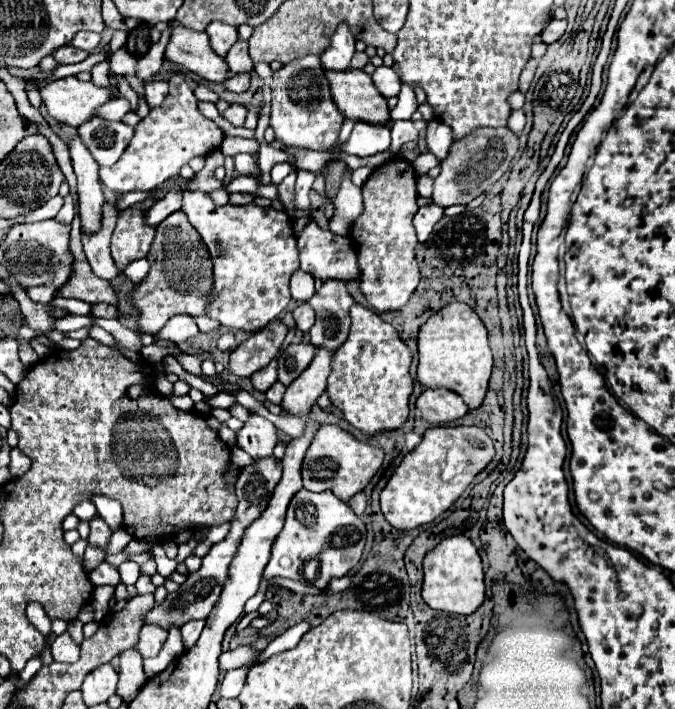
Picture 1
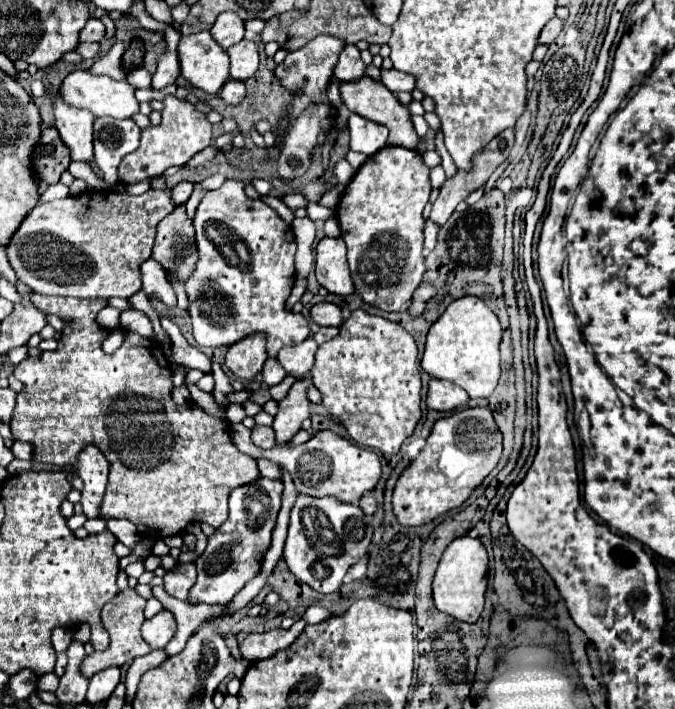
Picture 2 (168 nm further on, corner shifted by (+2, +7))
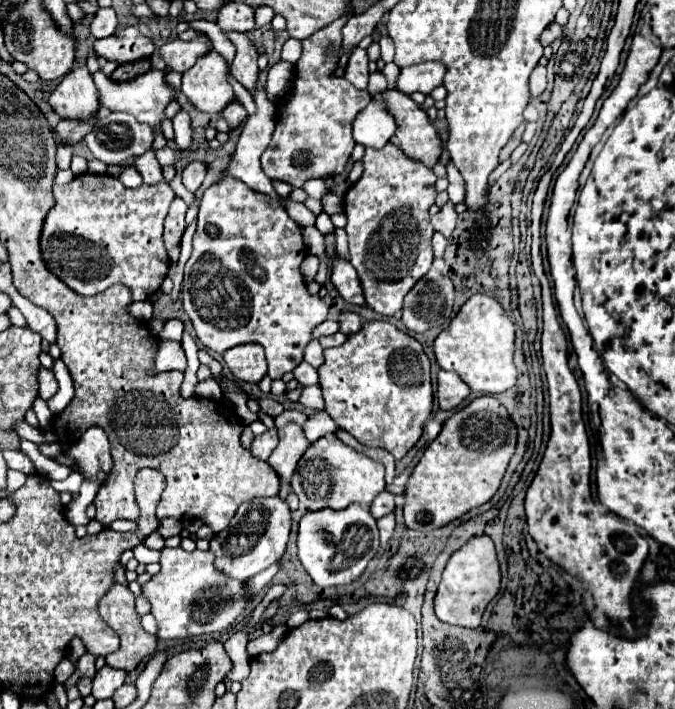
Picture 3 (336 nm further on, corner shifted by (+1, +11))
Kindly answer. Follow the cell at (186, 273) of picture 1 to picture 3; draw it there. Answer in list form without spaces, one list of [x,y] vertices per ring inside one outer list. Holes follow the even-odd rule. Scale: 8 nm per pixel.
[[[176,197],[170,205],[170,211],[168,211],[168,217],[164,221],[164,247],[170,251],[172,247],[176,247],[182,239],[182,233],[184,233],[184,227],[186,227],[186,203]]]

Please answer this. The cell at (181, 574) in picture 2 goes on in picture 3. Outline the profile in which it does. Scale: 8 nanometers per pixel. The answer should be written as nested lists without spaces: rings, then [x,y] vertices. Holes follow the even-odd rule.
[[[180,547],[162,549],[160,573],[142,585],[142,593],[150,597],[160,639],[184,639],[202,633],[224,631],[244,611],[248,603],[244,595],[244,583],[232,581],[218,573],[212,561],[214,557],[210,551],[196,549],[188,553]]]

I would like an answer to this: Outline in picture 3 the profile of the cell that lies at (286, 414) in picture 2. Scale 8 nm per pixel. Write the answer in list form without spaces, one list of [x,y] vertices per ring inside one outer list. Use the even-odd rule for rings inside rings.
[[[286,423],[282,429],[278,429],[280,443],[272,451],[272,457],[268,459],[270,467],[282,477],[284,481],[290,481],[298,459],[302,453],[310,447],[310,441],[306,439],[302,427],[298,423]]]

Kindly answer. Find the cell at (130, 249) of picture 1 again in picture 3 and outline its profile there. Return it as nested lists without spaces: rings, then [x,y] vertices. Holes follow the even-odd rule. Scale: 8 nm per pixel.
[[[84,173],[64,187],[54,187],[54,199],[56,205],[48,211],[40,233],[40,253],[50,273],[54,273],[78,295],[96,295],[120,283],[132,291],[134,301],[144,301],[160,289],[170,265],[162,243],[162,223],[170,203],[174,201],[174,191],[168,183],[162,181],[158,185],[126,189],[118,179],[110,175]]]

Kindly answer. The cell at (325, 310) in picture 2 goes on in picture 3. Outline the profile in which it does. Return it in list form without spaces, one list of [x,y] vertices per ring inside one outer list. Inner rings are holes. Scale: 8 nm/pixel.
[[[340,311],[340,315],[338,315],[338,325],[340,325],[340,331],[342,331],[344,335],[352,335],[352,333],[356,333],[356,331],[360,329],[362,317],[356,315],[356,313],[352,313],[352,311]]]

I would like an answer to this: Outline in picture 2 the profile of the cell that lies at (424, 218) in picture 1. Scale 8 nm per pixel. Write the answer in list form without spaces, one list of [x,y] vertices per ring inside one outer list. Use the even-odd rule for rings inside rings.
[[[427,221],[427,225],[425,225],[425,247],[427,247],[429,251],[433,251],[433,249],[435,249],[437,233],[439,233],[439,227],[437,227],[435,223]]]

